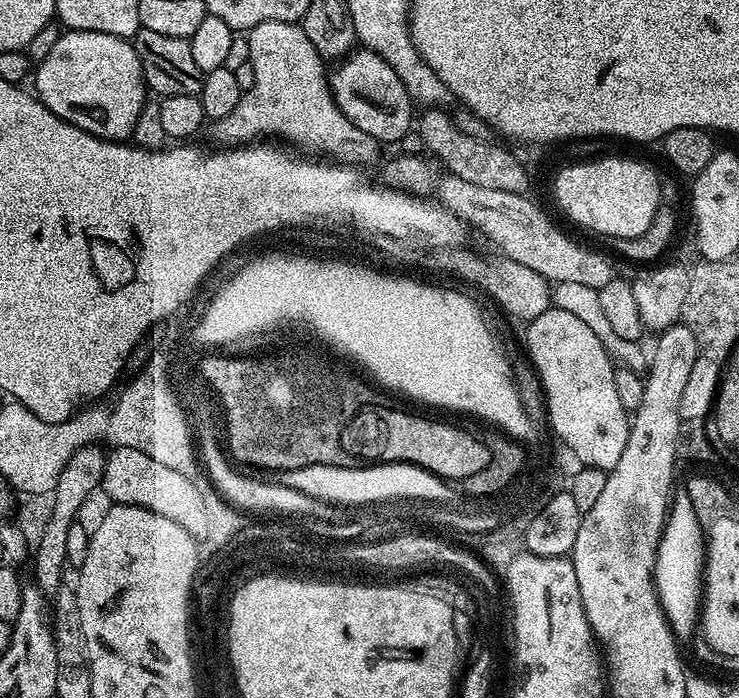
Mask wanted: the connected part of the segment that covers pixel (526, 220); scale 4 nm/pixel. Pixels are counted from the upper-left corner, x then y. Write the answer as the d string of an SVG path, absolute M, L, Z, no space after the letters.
M444 174L434 185L434 196L449 212L464 221L469 229L477 228L486 239L493 240L507 259L530 266L530 270L542 274L542 278L553 285L579 282L582 286L599 289L614 278L612 264L602 253L583 248L578 241L571 240L534 201L527 200L527 195L506 190L486 190L486 186L474 186L474 182Z

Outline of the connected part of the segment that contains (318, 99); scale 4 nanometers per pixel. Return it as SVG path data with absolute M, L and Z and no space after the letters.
M262 22L248 29L246 37L249 42L248 62L254 66L256 81L250 91L241 95L238 106L234 106L232 113L226 114L226 118L211 125L213 138L221 140L219 143L224 146L244 146L261 138L285 136L289 140L287 141L289 145L301 144L302 147L312 151L309 153L353 166L368 166L364 164L370 163L382 151L382 145L373 136L366 134L366 130L358 130L358 126L354 126L350 118L346 118L346 114L338 110L332 97L330 76L326 68L324 72L325 61L316 52L301 25L290 22Z

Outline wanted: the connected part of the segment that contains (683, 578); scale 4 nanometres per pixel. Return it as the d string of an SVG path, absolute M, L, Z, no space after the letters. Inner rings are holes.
M684 484L677 485L669 503L668 517L660 537L659 550L655 560L656 592L664 592L659 598L664 616L672 628L677 641L690 639L697 633L702 610L704 573L704 541L706 534L698 522L690 495Z

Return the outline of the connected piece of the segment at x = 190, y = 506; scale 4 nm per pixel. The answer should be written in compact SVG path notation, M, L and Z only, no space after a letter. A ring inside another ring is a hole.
M112 448L107 453L102 492L109 496L112 504L129 504L154 510L154 514L162 514L162 518L178 522L182 530L196 537L207 528L204 518L206 496L200 493L196 482L193 477L178 474L178 470L170 470L170 466L162 466L162 462L154 462L154 458L150 458L150 454L142 454L142 450Z

